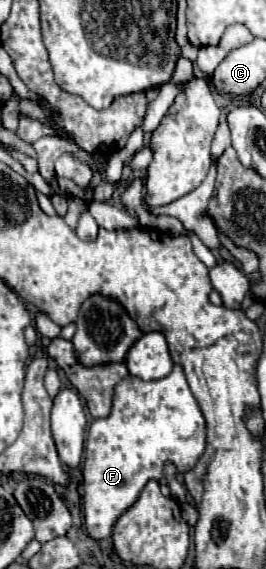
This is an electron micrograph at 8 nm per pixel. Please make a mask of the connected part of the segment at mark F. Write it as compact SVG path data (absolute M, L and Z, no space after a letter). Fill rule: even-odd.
M175 365L167 377L153 383L137 383L137 377L125 377L115 387L111 415L89 425L83 465L87 533L97 541L111 537L117 517L137 501L147 481L163 477L165 461L173 461L181 473L189 471L205 449L205 429L203 413L181 365Z

